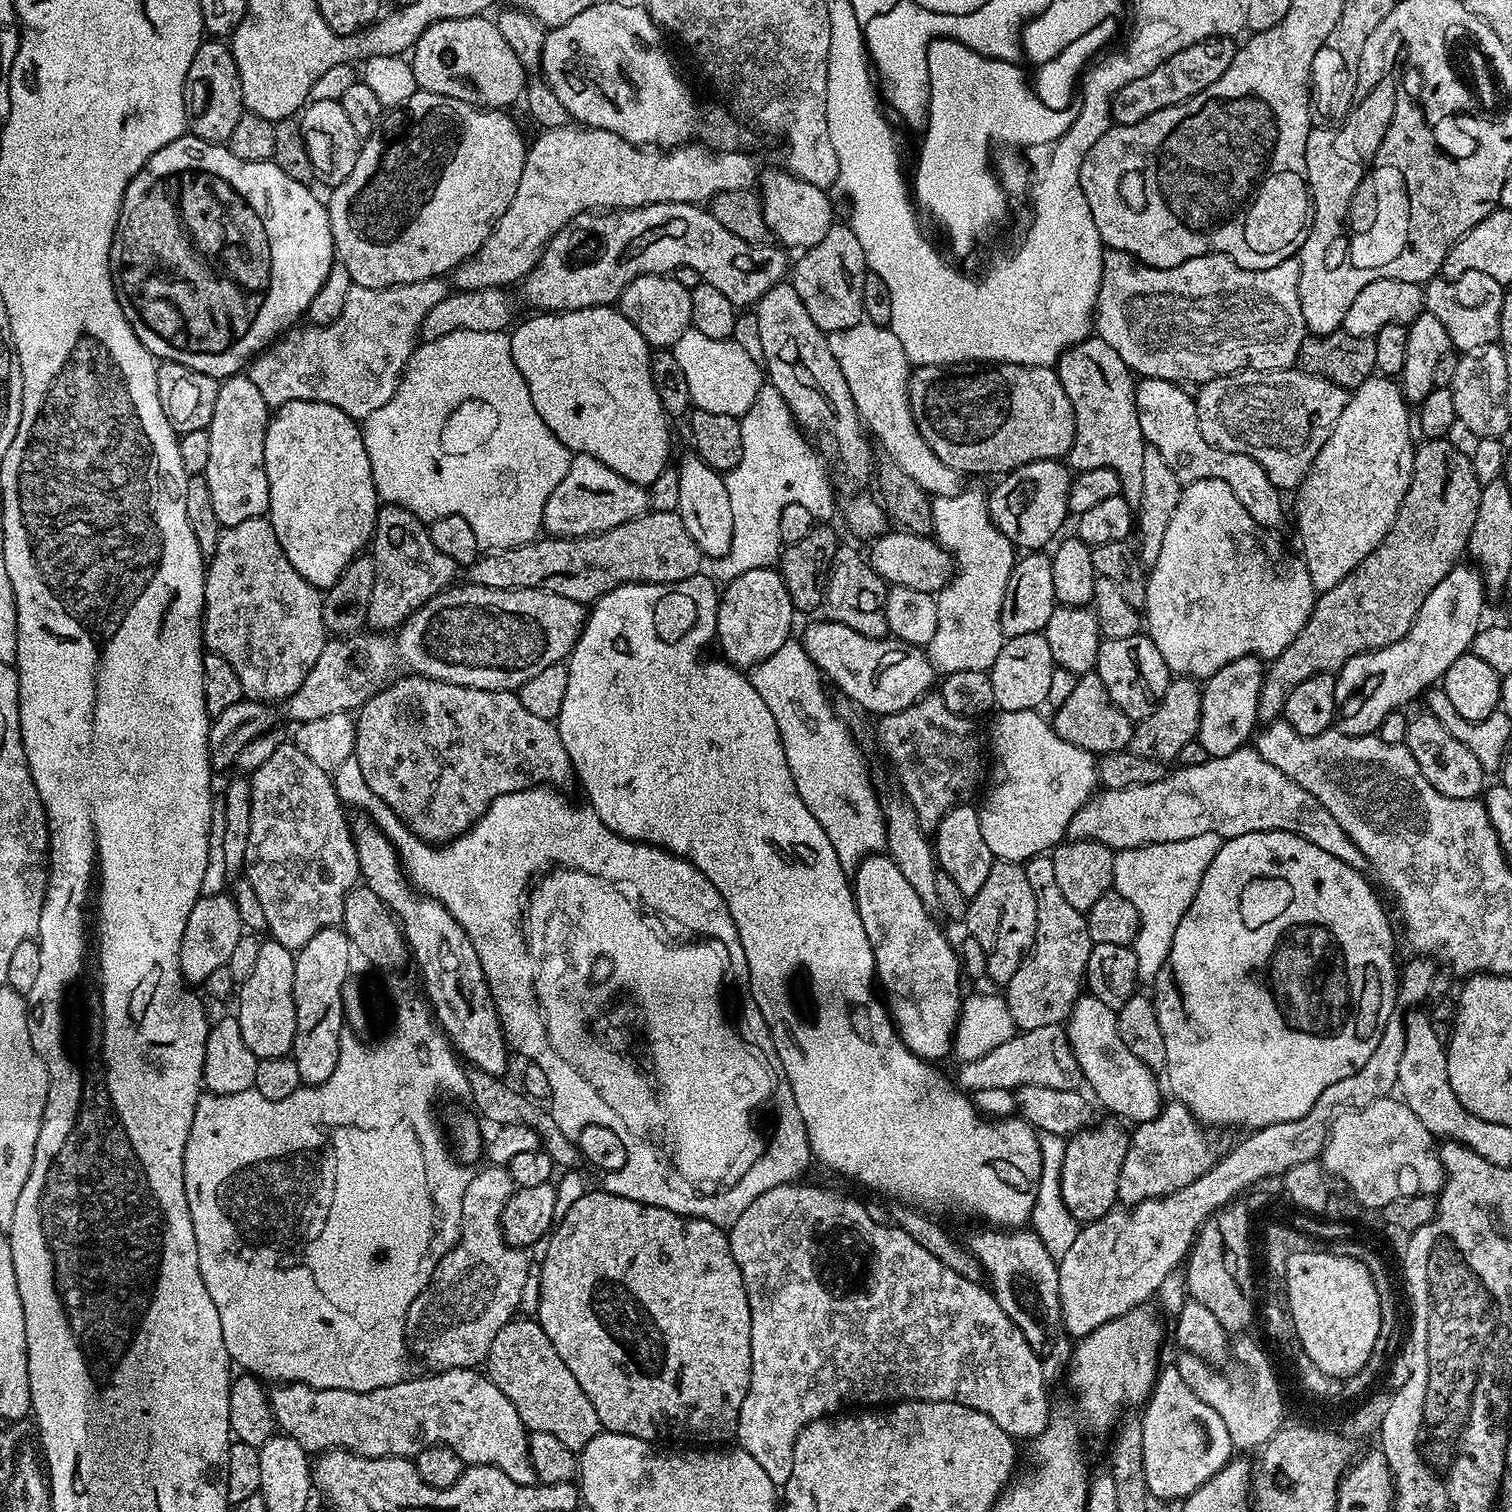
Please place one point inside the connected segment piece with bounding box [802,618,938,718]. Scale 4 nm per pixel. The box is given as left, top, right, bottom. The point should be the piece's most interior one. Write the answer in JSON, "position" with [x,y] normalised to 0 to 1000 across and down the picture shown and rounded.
{"position":[584,447]}

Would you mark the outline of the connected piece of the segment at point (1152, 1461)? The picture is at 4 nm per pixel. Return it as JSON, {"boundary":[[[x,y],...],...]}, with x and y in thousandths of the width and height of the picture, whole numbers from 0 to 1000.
{"boundary":[[[777,903],[767,905],[765,915],[755,931],[755,942],[758,983],[765,992],[782,993],[815,965],[811,940],[782,914],[782,909]]]}

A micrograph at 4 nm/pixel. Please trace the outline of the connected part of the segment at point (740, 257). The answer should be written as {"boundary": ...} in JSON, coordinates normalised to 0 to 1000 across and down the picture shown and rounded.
{"boundary":[[[431,135],[427,138],[411,138],[384,140],[360,163],[352,179],[347,183],[347,198],[352,205],[376,206],[386,204],[398,204],[408,200],[413,190],[423,183],[444,181],[450,176],[459,176],[465,187],[475,189],[480,197],[487,202],[499,202],[507,192],[517,187],[522,180],[522,167],[516,163],[491,160],[483,155],[468,137],[462,135]]]}

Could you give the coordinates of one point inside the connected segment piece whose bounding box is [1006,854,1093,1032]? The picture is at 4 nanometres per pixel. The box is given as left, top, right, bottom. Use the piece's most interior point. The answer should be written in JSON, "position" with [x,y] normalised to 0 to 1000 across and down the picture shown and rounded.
{"position":[693,649]}

